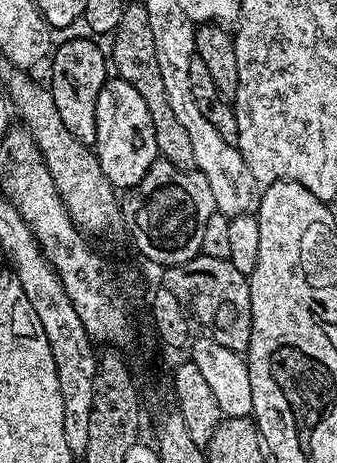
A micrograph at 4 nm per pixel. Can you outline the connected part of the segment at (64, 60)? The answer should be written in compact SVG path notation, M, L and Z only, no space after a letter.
M91 37L72 38L55 47L50 54L52 62L52 82L50 89L54 96L54 104L58 108L58 116L62 116L62 124L70 136L74 136L83 146L95 147L98 132L98 92L102 92L102 84L110 77L110 62L100 51L100 46Z

